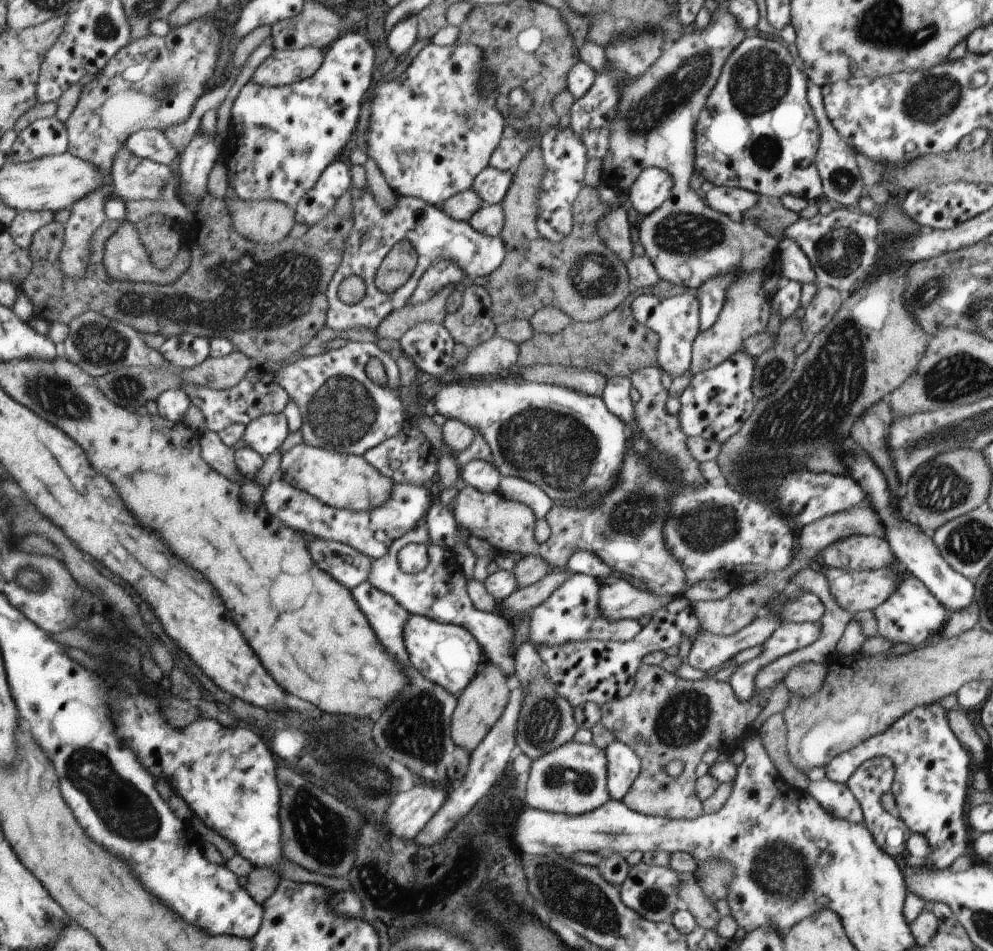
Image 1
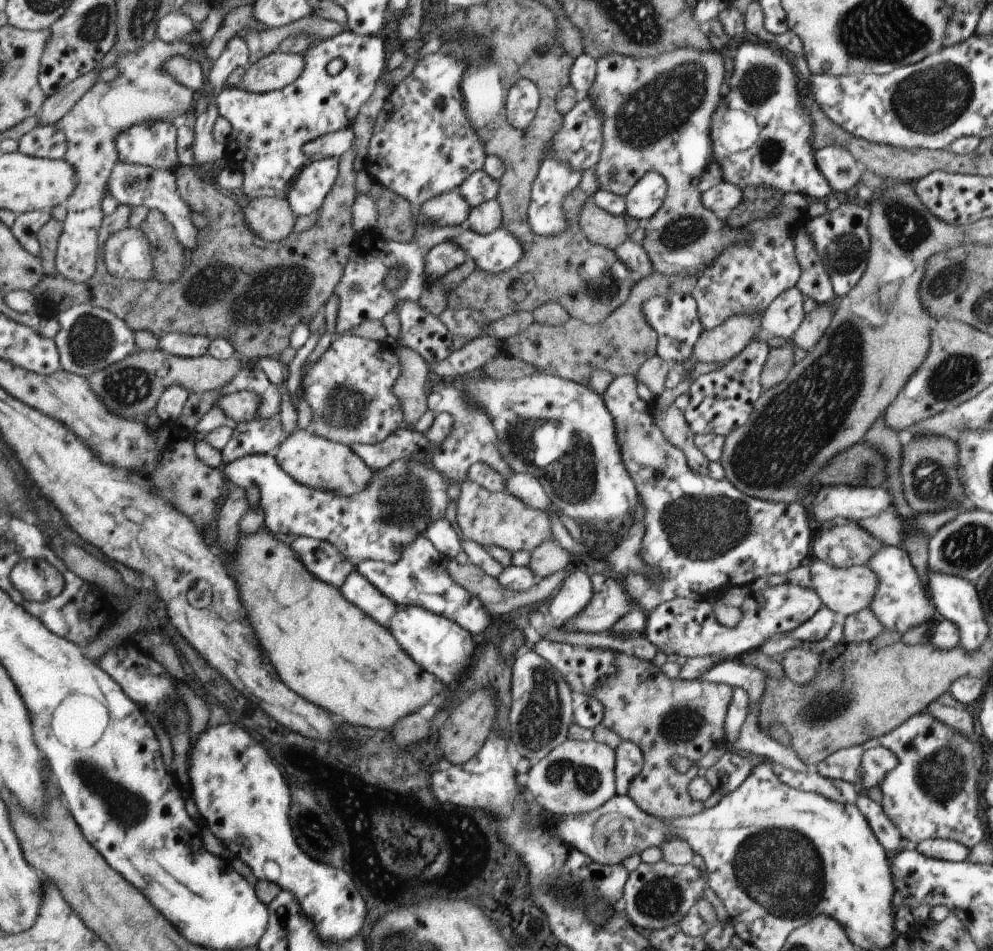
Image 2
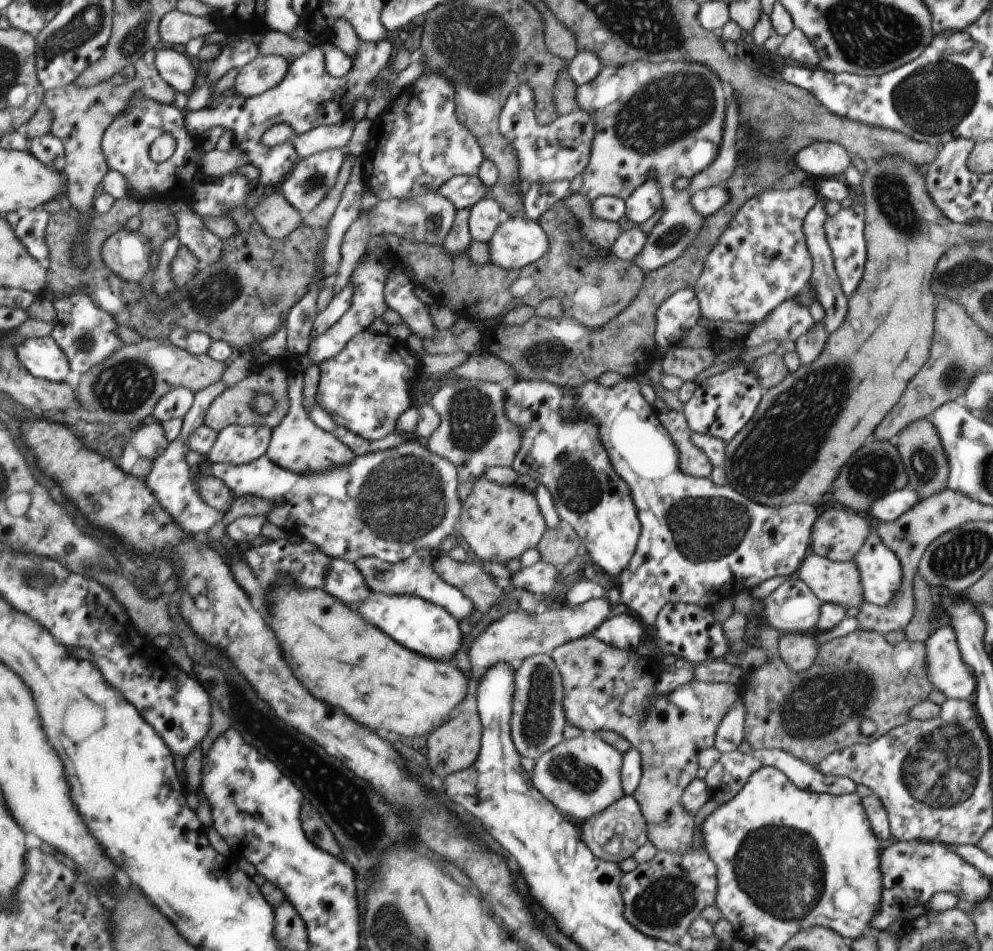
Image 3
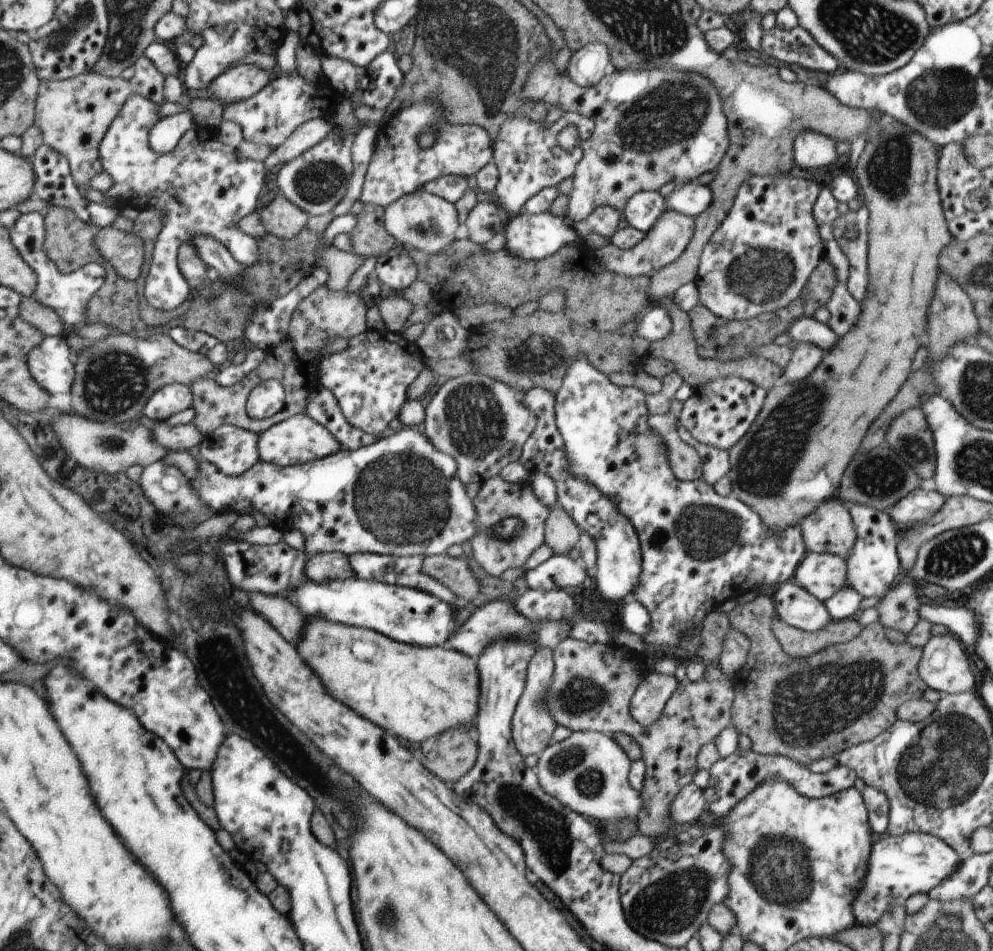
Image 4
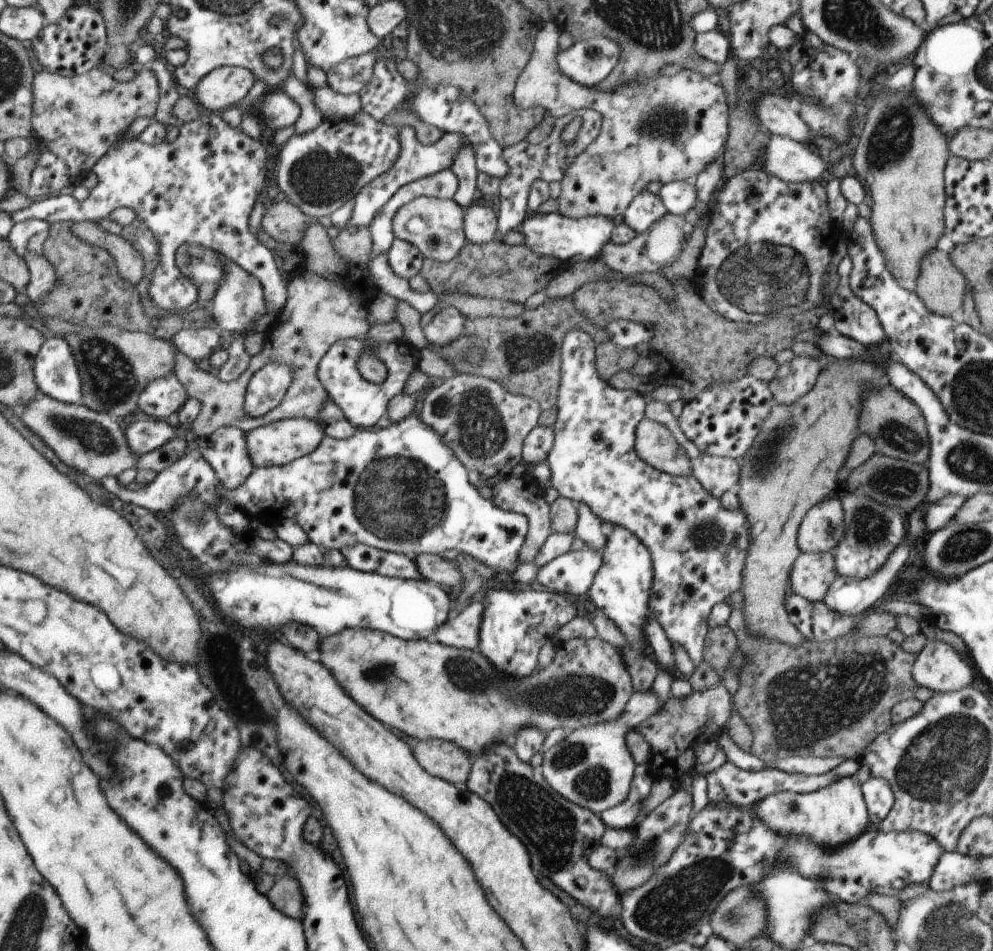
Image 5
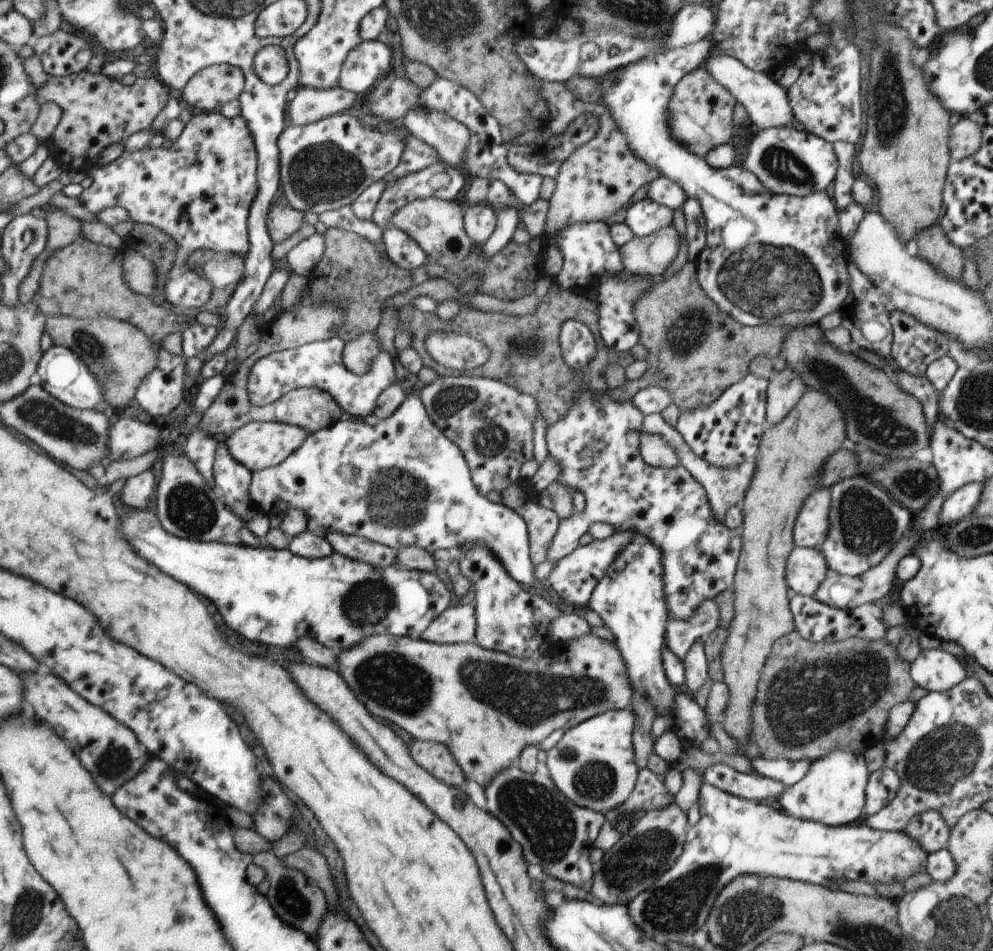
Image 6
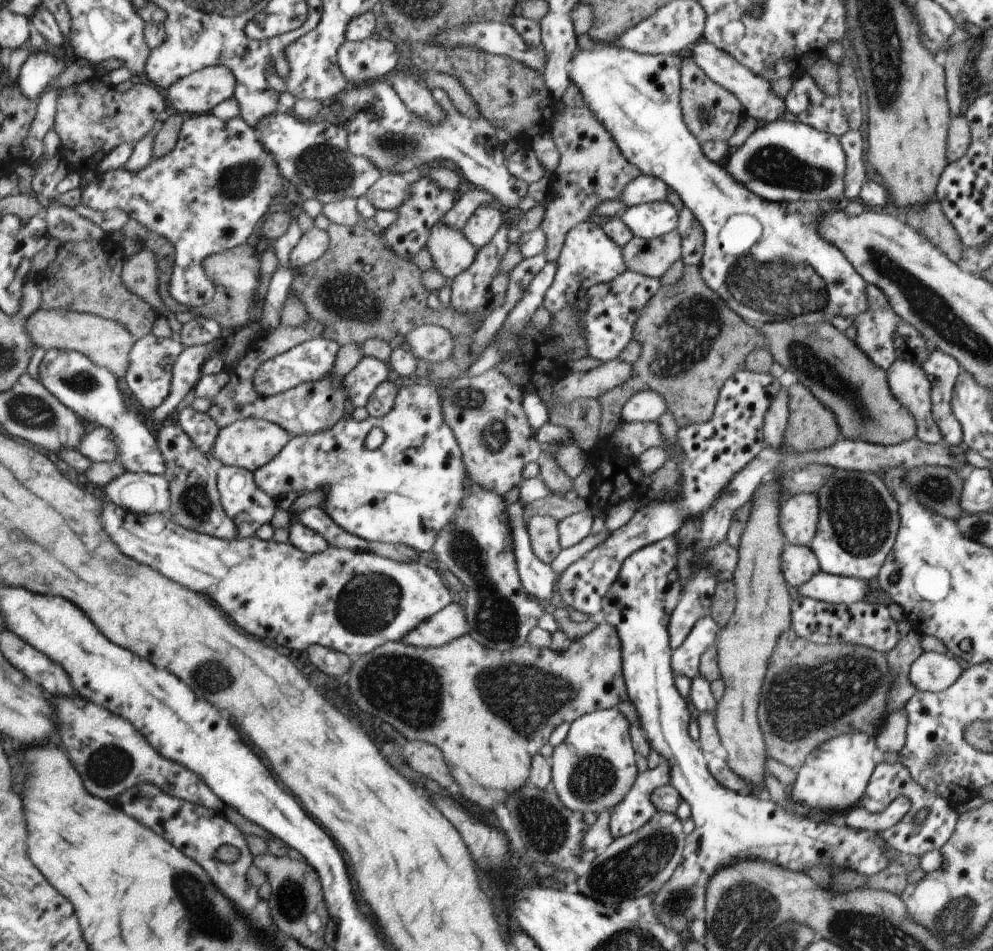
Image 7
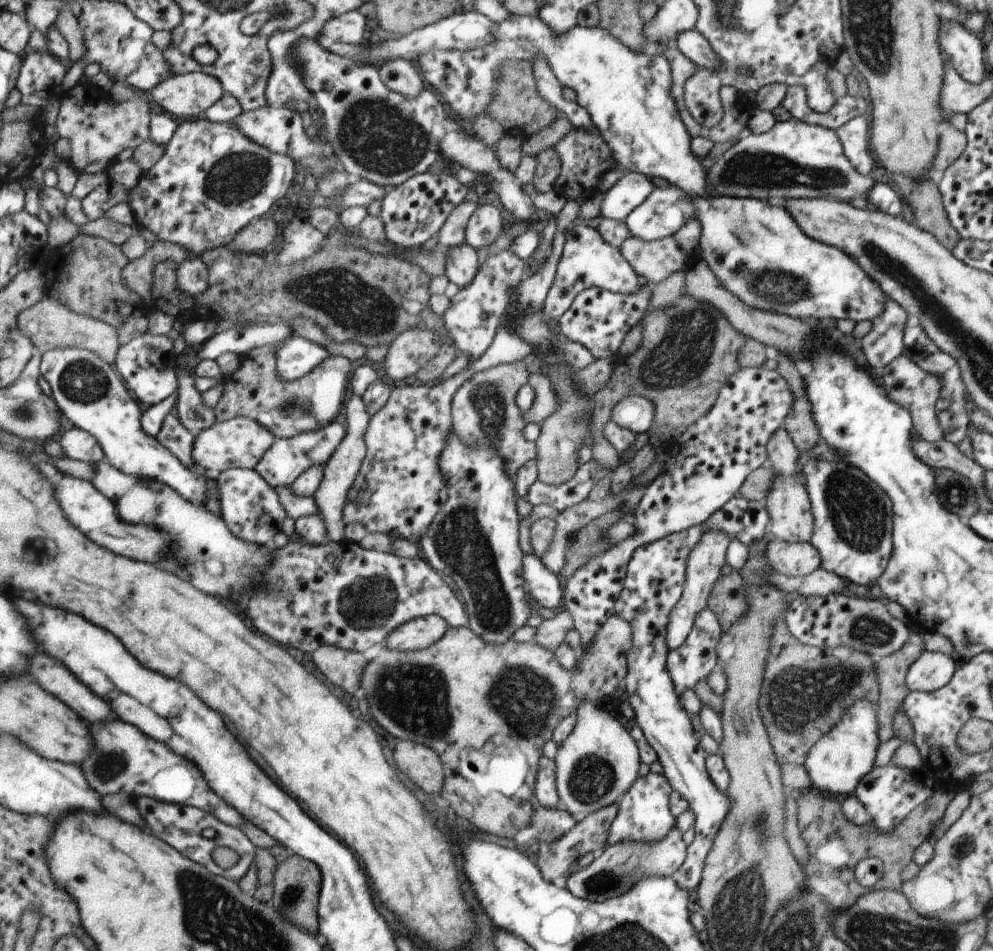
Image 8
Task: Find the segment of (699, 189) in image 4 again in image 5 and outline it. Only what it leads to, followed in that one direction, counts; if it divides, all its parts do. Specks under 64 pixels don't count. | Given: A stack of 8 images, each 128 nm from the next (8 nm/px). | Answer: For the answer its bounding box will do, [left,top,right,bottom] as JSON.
[657,181,696,215]

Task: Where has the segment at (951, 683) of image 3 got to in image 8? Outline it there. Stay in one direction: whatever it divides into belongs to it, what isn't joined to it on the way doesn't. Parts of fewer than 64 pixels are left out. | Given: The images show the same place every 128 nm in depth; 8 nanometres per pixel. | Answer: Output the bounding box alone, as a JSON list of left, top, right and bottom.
[905,651,955,691]

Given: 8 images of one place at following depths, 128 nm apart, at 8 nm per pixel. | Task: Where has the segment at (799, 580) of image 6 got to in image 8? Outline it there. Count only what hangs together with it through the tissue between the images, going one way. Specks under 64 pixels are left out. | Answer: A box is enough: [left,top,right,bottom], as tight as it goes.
[762,537,821,576]

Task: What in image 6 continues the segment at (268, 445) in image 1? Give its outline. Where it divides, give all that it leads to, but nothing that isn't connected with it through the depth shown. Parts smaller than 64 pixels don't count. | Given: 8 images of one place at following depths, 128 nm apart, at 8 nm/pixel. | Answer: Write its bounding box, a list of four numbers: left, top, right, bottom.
[214,437,259,522]

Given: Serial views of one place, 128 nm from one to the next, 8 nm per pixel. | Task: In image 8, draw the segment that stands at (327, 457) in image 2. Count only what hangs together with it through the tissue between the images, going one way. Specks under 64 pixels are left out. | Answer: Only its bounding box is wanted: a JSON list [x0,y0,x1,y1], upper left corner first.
[193,417,277,476]

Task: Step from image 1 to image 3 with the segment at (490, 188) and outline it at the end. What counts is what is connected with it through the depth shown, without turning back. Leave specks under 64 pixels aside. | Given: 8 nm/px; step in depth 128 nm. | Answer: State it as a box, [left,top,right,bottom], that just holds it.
[437,176,489,209]

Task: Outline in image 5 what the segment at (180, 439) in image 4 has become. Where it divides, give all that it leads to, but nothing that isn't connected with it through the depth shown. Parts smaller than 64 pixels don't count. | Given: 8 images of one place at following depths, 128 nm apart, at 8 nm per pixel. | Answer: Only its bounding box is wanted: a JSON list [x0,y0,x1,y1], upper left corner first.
[125,419,184,456]

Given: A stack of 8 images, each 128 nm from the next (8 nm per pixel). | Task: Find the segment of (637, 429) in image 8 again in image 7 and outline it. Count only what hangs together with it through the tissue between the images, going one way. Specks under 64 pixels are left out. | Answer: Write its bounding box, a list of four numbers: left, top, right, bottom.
[620,390,666,422]

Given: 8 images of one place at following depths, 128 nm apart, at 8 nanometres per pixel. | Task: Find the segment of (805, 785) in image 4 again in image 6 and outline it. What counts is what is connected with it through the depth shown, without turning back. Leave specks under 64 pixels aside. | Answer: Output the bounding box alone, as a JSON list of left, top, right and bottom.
[699,763,785,803]

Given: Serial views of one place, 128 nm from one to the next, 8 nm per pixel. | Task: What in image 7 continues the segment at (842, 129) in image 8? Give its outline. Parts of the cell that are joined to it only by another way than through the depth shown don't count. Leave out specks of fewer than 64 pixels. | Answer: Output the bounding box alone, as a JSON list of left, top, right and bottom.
[838,130,866,203]

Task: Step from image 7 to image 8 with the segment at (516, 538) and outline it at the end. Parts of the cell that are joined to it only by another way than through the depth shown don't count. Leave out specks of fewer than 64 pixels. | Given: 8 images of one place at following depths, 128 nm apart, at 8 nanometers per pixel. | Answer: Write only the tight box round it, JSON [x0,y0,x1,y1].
[522,554,562,611]

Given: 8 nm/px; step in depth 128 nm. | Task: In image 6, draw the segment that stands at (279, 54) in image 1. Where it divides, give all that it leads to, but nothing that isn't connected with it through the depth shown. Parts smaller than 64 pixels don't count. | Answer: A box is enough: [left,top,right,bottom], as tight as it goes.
[182,63,246,111]

